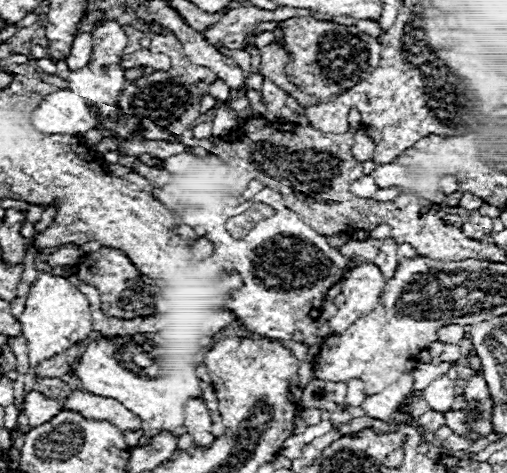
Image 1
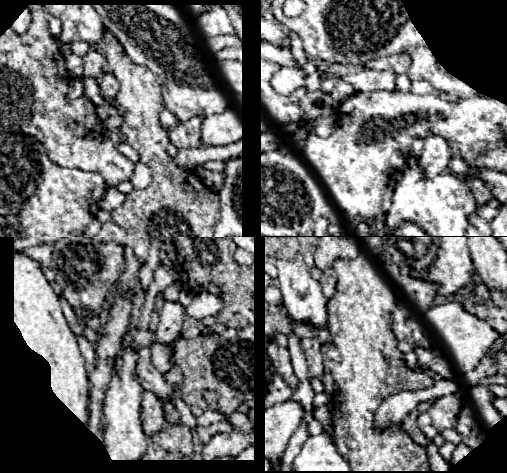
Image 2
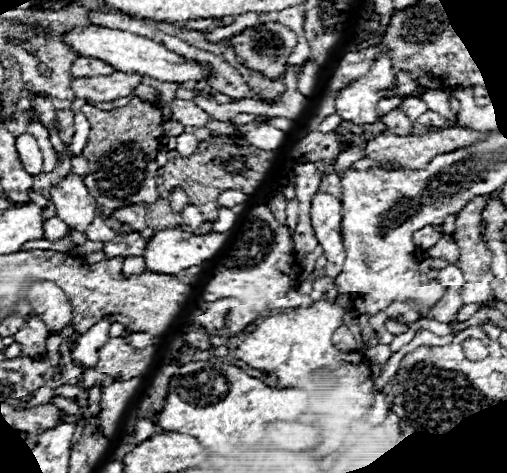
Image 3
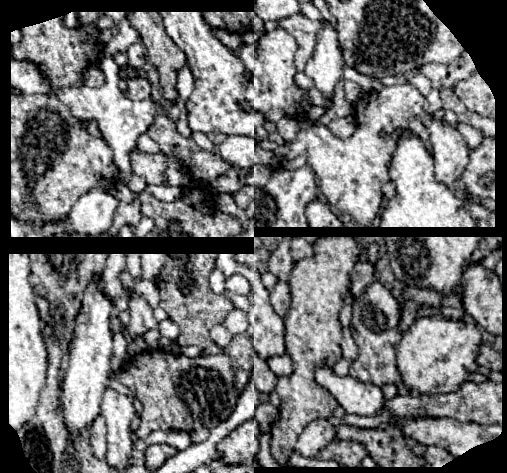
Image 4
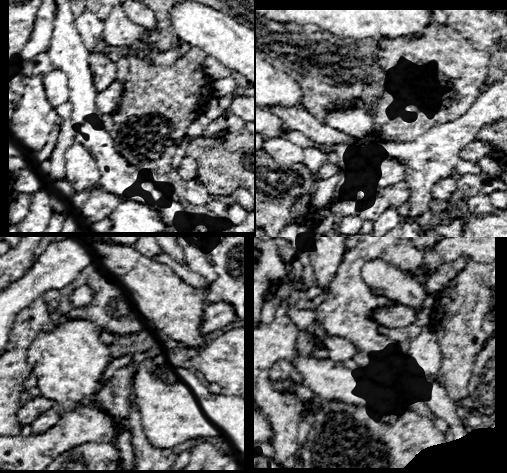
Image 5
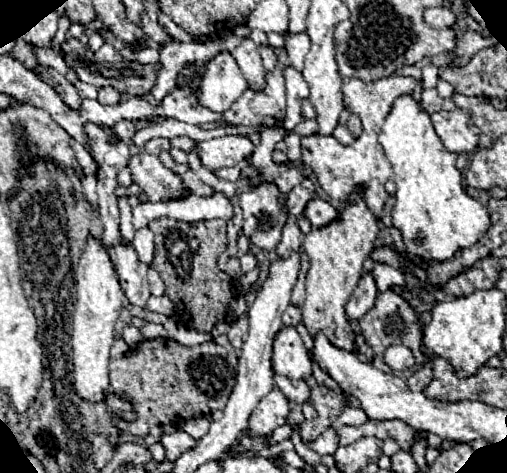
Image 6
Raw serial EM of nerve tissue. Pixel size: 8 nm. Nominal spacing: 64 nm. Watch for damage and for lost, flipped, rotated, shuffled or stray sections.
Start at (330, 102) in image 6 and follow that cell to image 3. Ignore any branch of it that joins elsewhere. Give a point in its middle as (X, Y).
(397, 327)

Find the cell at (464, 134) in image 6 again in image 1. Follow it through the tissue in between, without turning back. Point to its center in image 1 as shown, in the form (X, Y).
(198, 419)

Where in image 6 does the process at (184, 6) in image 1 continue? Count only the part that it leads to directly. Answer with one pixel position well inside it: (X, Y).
(103, 450)

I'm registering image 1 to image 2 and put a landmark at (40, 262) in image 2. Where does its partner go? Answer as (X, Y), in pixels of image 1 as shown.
(370, 29)

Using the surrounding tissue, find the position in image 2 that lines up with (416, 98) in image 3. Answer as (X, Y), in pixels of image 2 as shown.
(77, 83)

